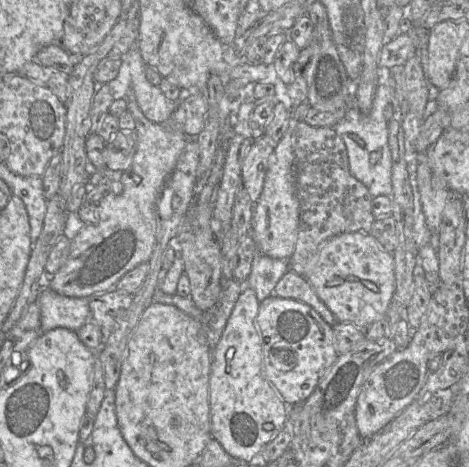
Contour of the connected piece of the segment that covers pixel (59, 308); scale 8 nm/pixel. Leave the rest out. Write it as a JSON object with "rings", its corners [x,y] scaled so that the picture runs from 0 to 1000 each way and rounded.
{"rings":[[[102,591],[100,612],[83,634],[87,660],[87,696],[94,713],[119,702],[143,702],[164,709],[194,685],[194,666],[188,638],[156,638],[132,634],[104,615],[107,591]]]}

